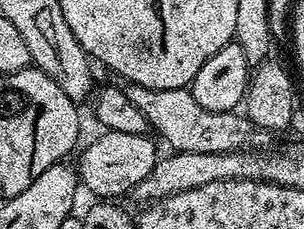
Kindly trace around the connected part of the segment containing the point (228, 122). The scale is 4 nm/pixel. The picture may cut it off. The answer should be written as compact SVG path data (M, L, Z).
M109 73L108 84L121 90L131 99L131 103L143 111L152 130L159 131L162 140L170 143L172 150L189 153L228 153L258 146L260 132L255 124L244 114L238 112L211 112L199 106L192 90L149 89L141 84L128 81L118 73Z

